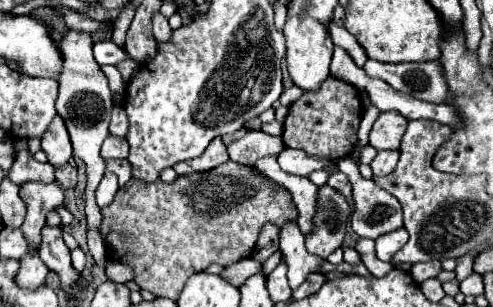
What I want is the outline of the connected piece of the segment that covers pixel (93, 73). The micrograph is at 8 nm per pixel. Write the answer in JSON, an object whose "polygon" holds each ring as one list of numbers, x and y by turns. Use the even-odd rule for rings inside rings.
{"polygon":[[69,30,61,42,61,60,63,60,63,72,59,76,59,96,55,102,57,114,65,120,65,126,69,130,71,142,73,142,73,154,85,162,85,172,87,172,87,186,85,186,85,216,87,216,87,244,93,260,103,266,107,262,105,256,105,246,99,234,101,228,101,208,95,202,95,190,105,174,105,160,99,154,99,148,103,140,109,136,109,118,113,110,113,100,111,92,107,86,107,78,101,70,101,66,93,58,93,42,89,34,79,32,79,30]]}

